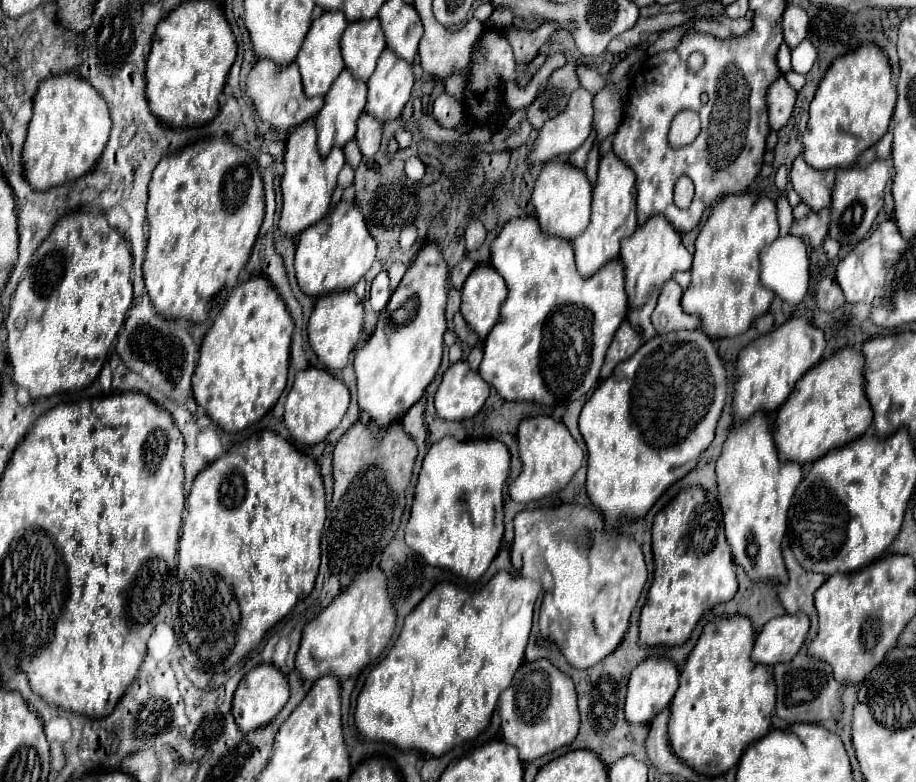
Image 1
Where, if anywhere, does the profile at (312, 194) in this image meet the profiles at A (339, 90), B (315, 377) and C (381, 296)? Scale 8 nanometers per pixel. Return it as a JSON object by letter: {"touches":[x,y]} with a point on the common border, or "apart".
{"A":{"touches":[317,146]},"B":"apart","C":"apart"}

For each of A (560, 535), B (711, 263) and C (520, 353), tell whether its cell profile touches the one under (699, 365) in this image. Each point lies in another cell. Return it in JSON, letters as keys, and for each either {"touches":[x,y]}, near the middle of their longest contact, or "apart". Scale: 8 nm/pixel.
{"A":{"touches":[603,519]},"B":{"touches":[707,334]},"C":{"touches":[594,387]}}

